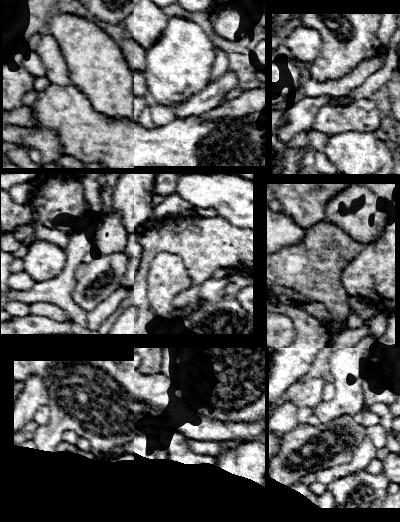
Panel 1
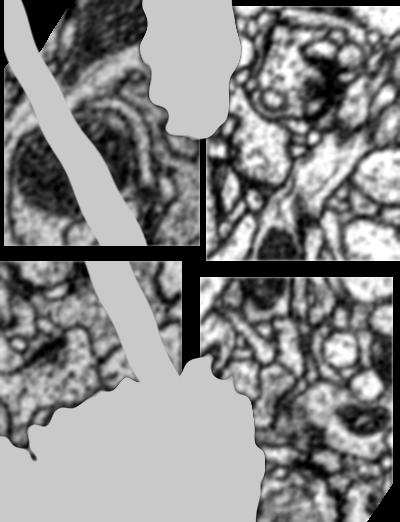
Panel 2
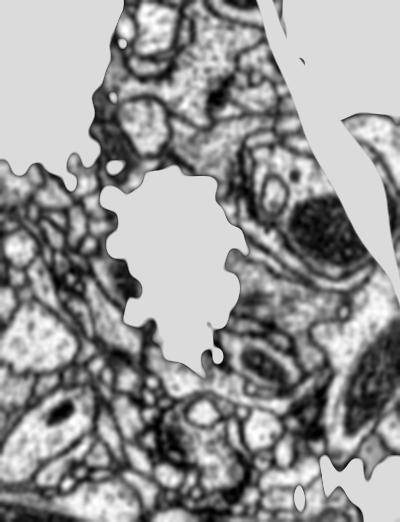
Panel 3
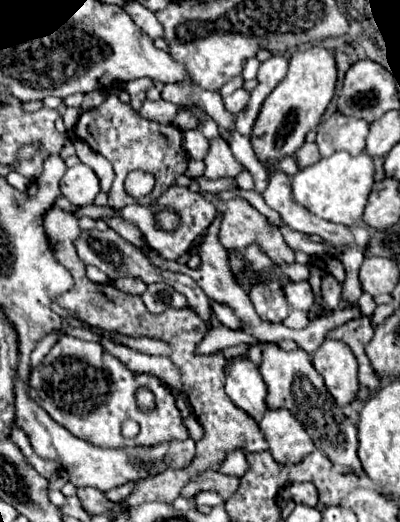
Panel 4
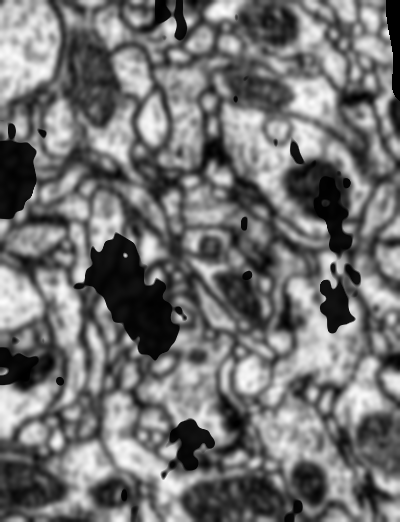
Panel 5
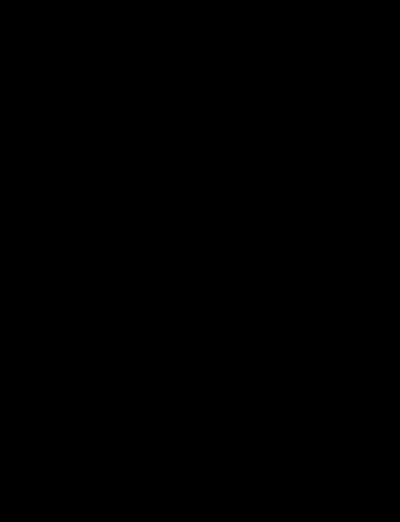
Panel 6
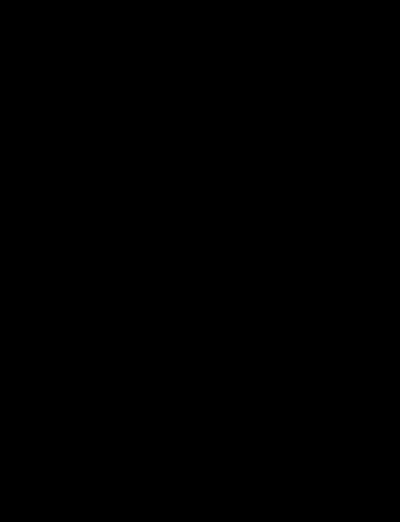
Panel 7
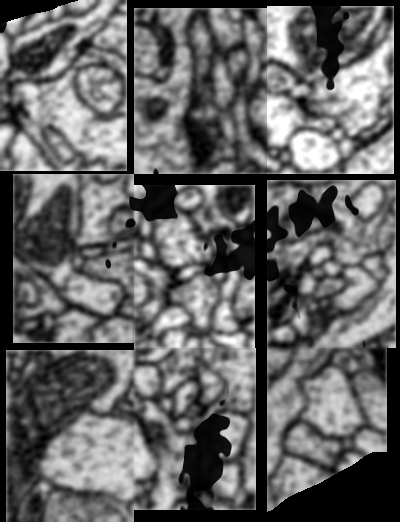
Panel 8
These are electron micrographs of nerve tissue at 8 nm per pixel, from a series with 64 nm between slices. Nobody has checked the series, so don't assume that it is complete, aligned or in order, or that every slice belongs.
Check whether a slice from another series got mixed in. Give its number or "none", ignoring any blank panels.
none

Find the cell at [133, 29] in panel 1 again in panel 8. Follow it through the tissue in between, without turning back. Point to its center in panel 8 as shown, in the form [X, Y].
[382, 410]

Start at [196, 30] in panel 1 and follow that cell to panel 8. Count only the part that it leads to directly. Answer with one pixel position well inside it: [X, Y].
[333, 408]

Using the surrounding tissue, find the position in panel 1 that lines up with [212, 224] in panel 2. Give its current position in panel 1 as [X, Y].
[211, 224]

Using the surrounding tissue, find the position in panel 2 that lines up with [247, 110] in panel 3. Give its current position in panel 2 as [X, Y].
[41, 323]

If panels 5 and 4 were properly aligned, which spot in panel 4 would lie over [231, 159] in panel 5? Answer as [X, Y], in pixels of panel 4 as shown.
[164, 385]

